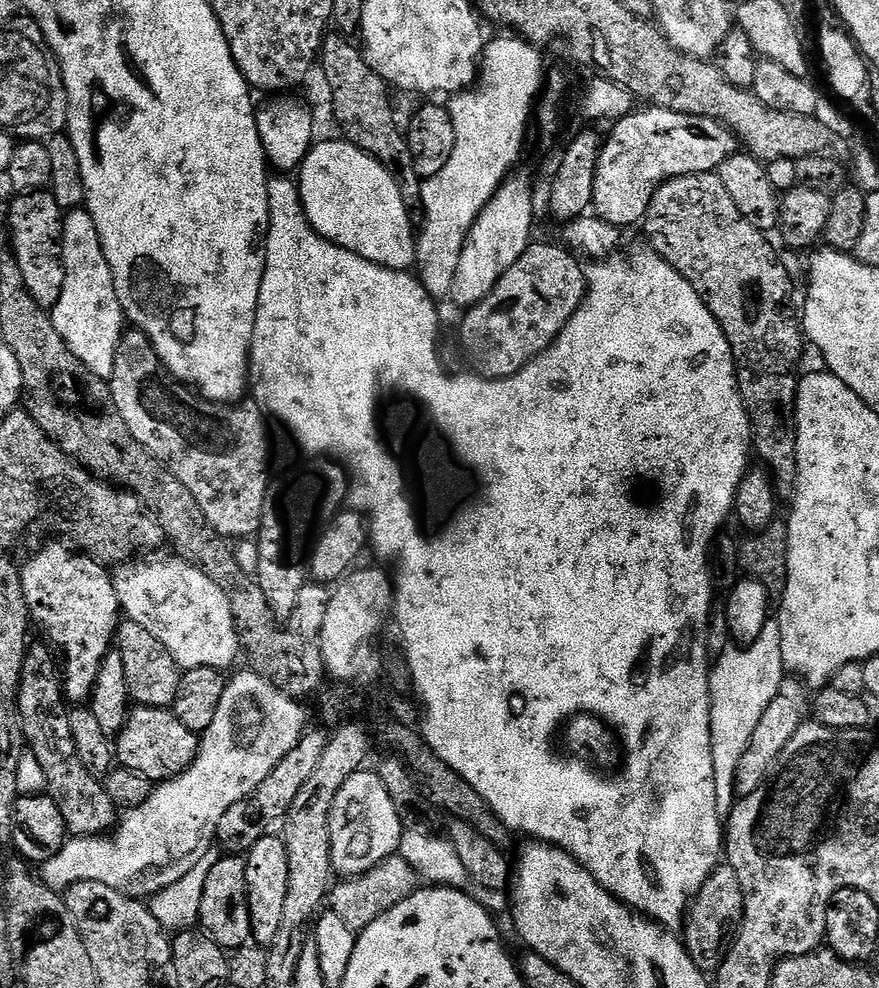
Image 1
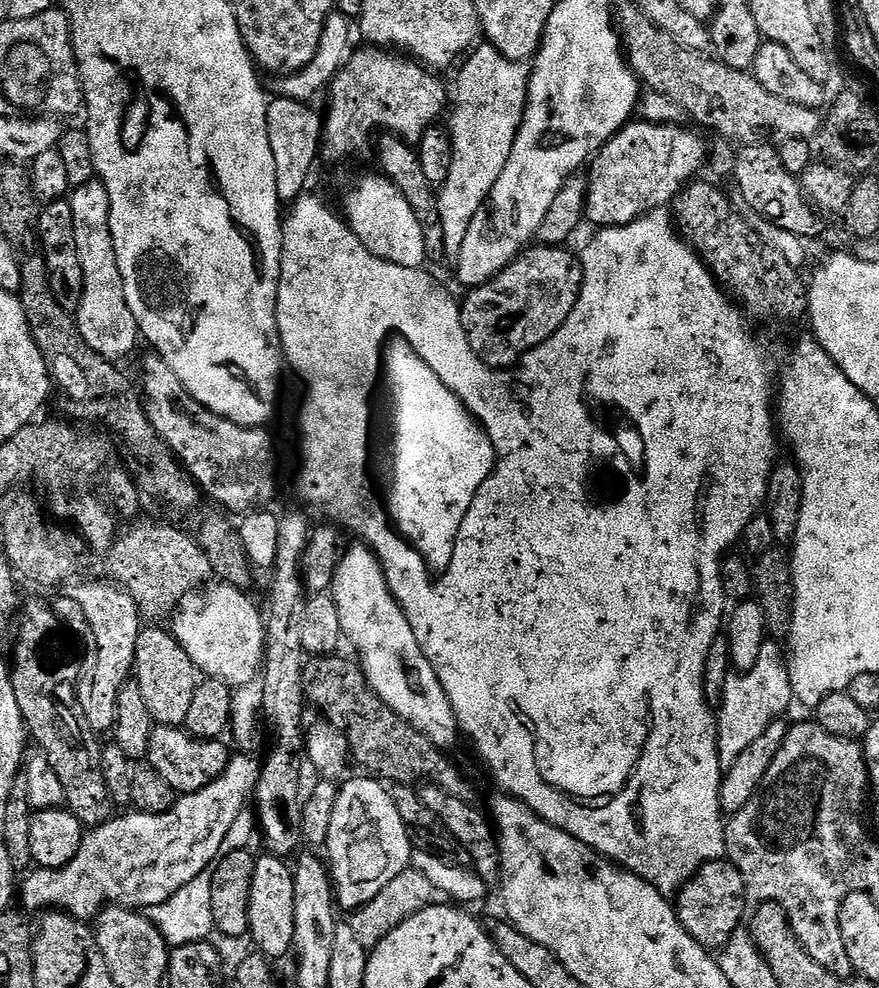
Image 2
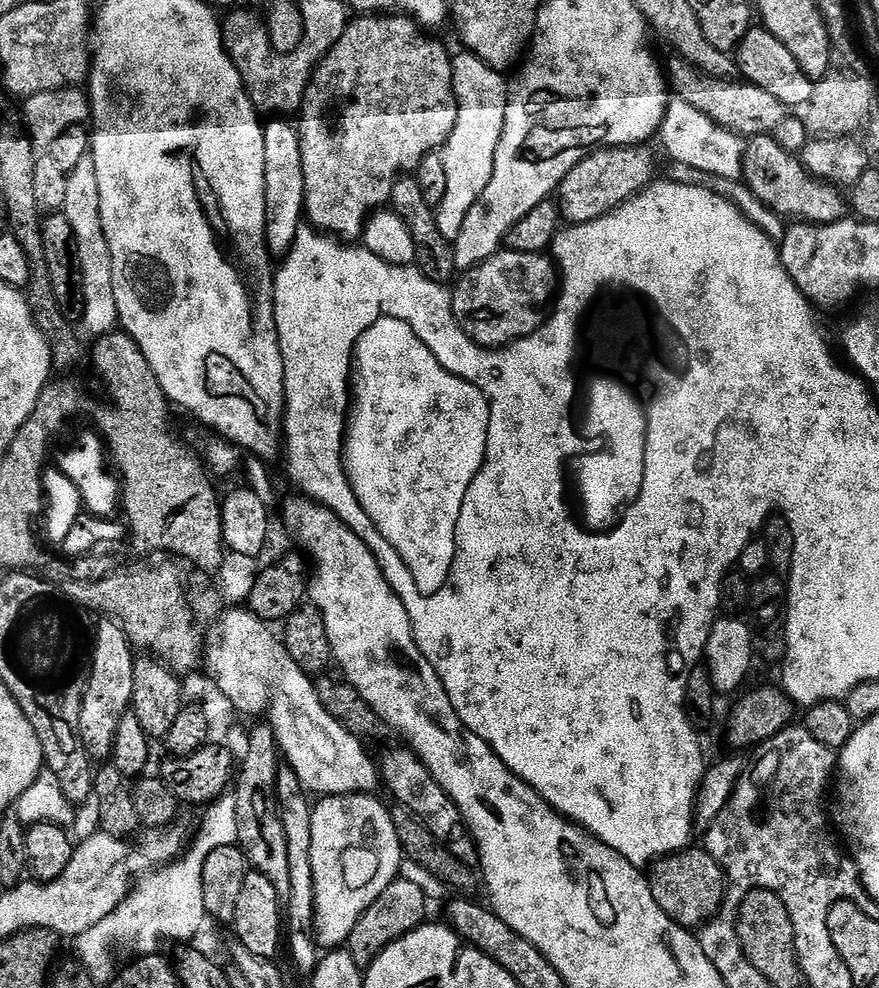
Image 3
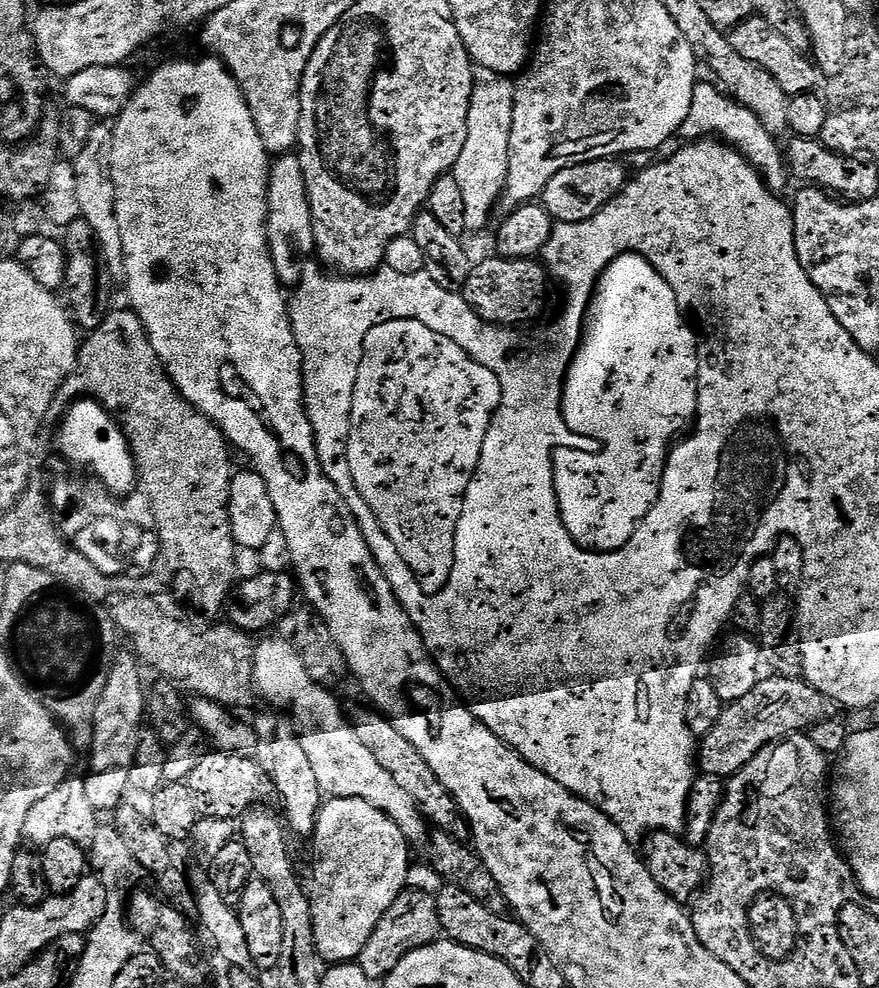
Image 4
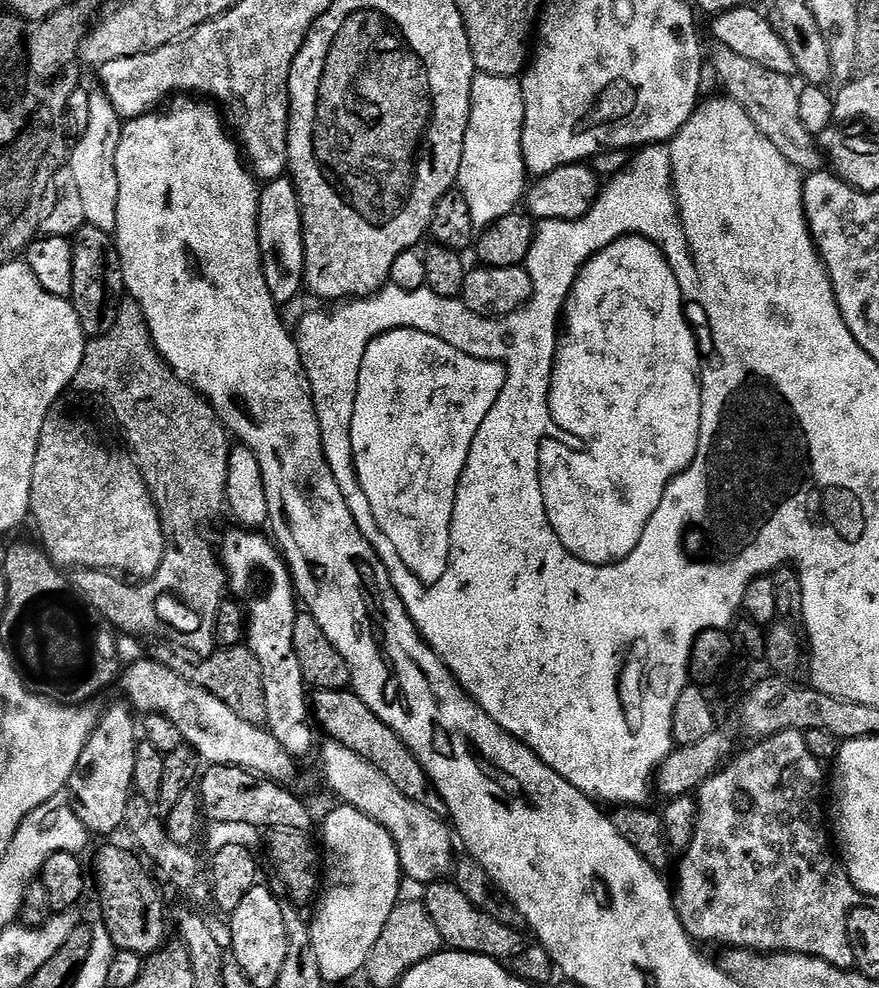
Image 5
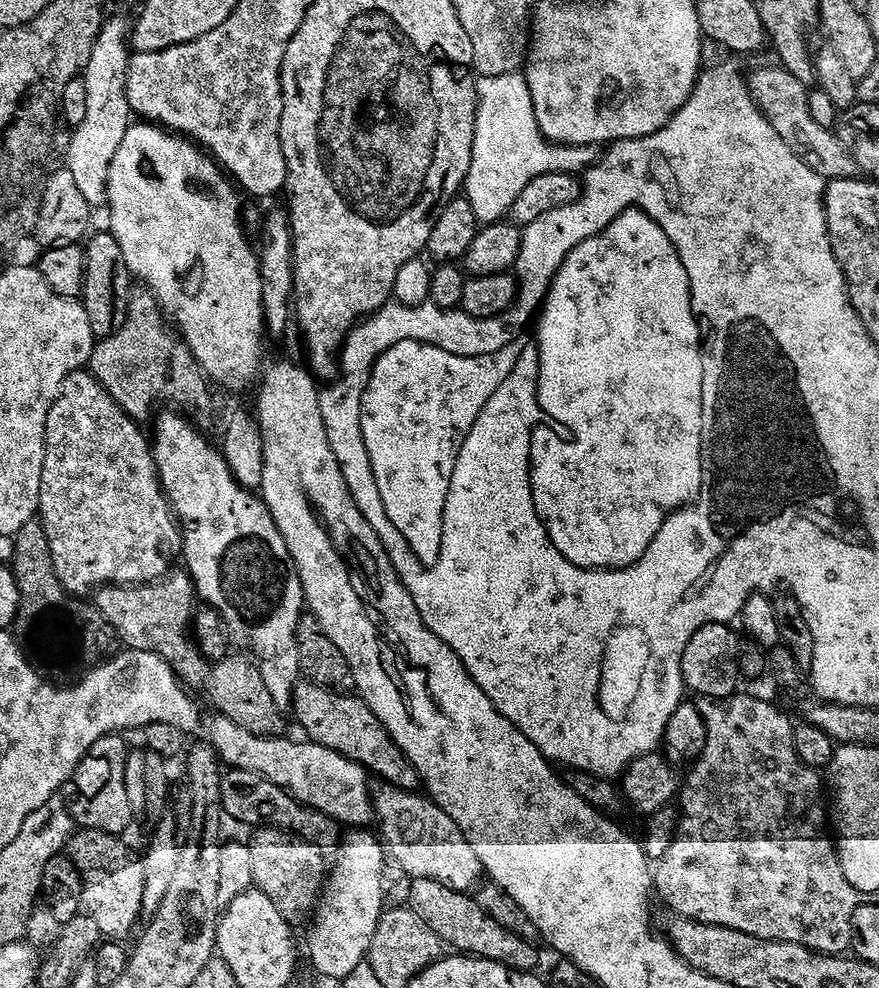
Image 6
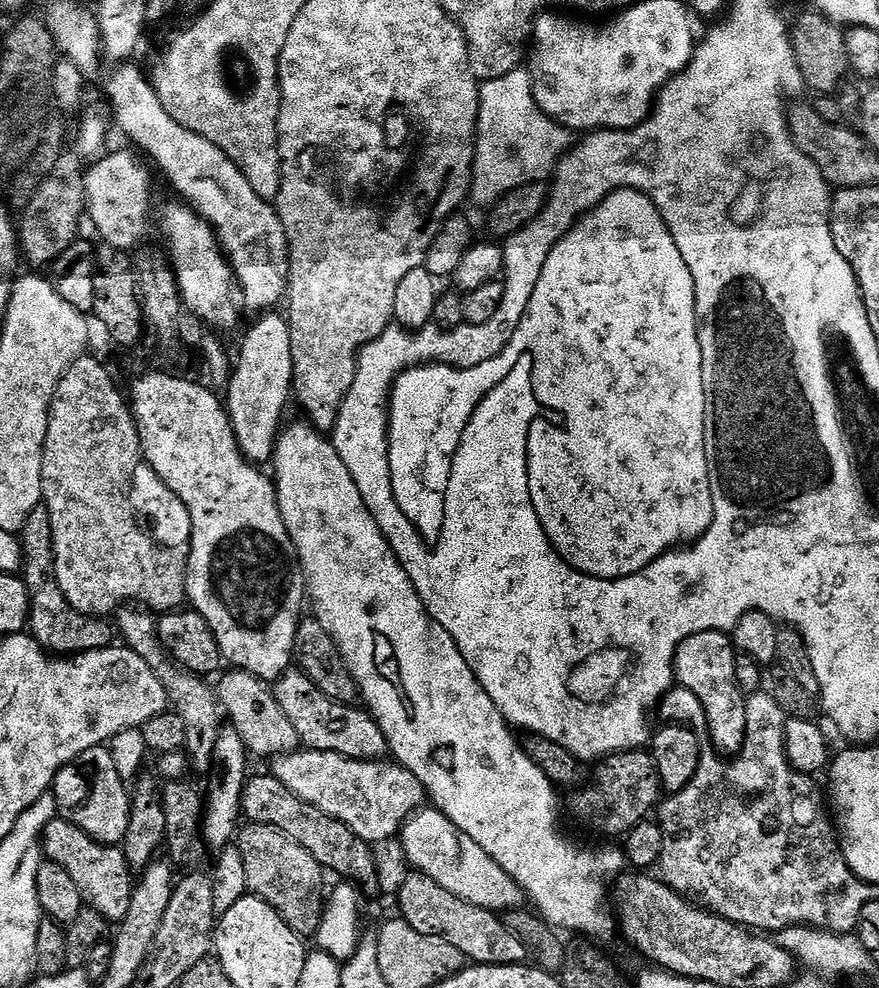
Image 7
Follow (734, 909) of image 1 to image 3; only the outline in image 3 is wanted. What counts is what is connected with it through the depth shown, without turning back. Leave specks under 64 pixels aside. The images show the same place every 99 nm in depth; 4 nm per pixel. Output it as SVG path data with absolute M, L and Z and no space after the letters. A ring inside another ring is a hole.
M689 846L683 852L661 856L650 868L650 887L658 906L672 919L689 930L708 924L721 909L726 893L724 869L703 847Z

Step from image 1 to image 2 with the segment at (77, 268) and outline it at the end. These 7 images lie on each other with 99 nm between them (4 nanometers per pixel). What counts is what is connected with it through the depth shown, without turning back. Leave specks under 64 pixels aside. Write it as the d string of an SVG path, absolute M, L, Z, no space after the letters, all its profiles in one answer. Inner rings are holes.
M98 178L75 187L68 198L74 231L74 246L83 274L83 292L77 302L74 320L77 332L88 348L100 356L117 361L132 351L139 341L139 328L125 304L121 276L117 272L117 258L109 232L109 195Z

